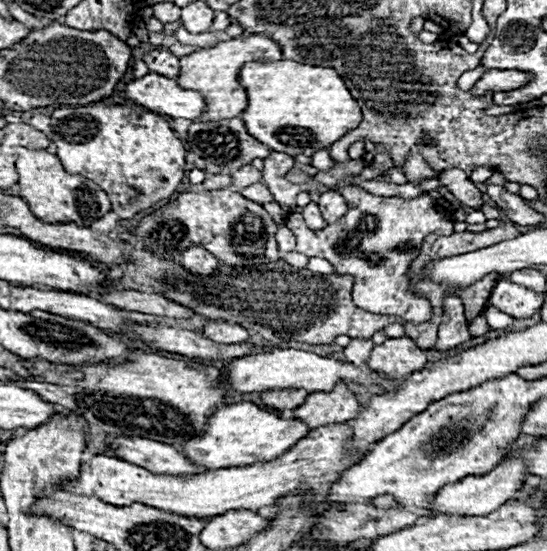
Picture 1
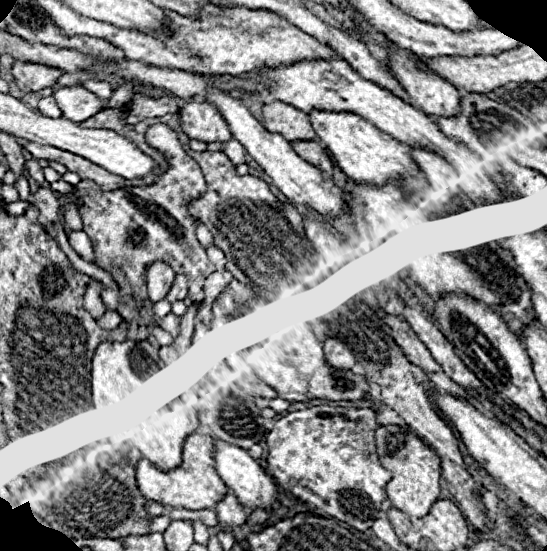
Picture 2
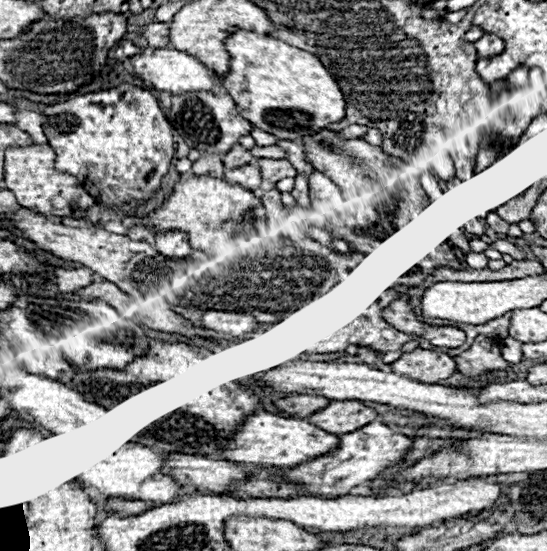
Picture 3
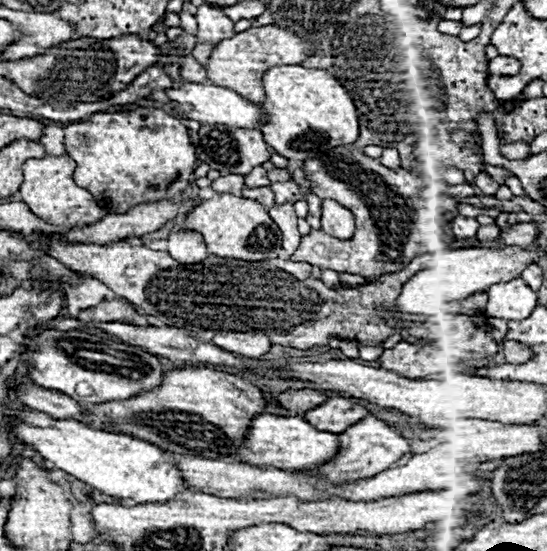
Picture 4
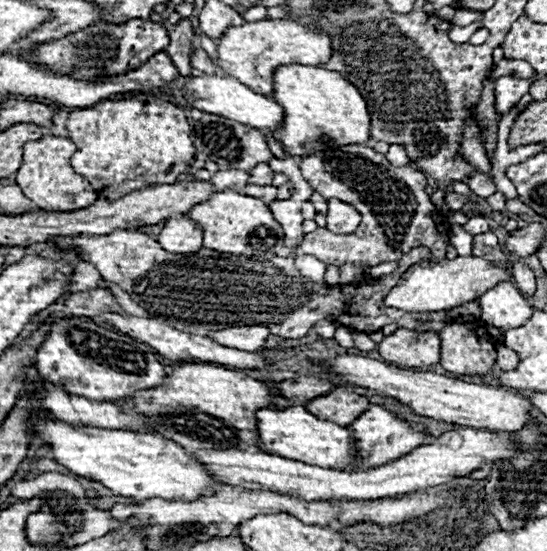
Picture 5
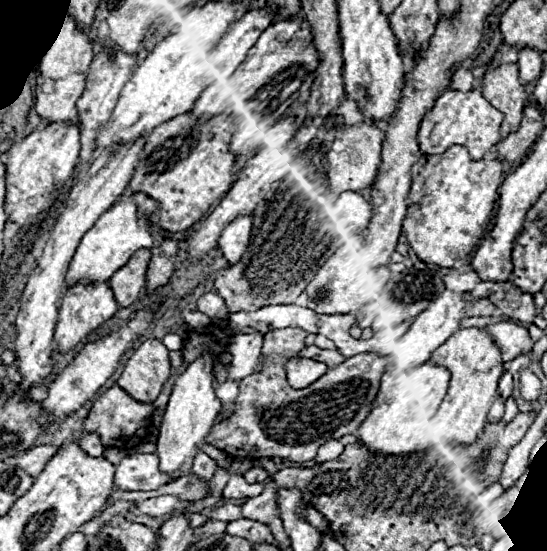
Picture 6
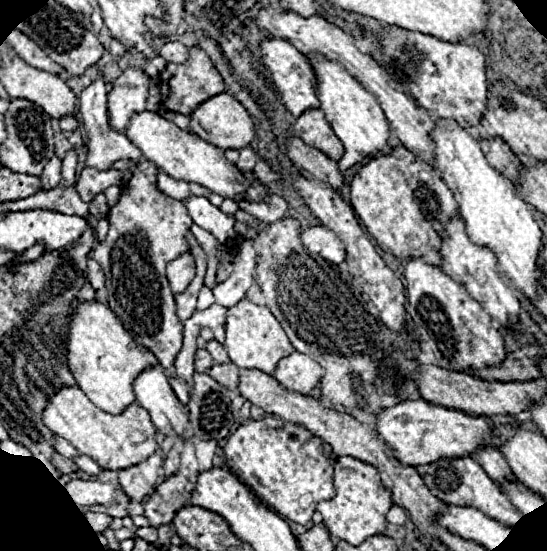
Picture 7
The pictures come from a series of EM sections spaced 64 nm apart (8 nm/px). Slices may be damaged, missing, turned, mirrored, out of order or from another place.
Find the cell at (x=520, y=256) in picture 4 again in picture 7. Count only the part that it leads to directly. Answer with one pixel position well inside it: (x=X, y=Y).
(x=181, y=153)

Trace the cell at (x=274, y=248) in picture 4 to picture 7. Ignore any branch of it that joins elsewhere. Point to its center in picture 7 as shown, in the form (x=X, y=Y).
(x=255, y=337)

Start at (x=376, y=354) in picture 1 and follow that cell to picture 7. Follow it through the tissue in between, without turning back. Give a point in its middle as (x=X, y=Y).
(x=221, y=120)

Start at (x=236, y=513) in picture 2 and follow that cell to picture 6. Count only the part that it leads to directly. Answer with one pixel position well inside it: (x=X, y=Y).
(x=482, y=308)

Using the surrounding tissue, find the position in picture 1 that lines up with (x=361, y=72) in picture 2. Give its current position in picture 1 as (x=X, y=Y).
(x=307, y=497)

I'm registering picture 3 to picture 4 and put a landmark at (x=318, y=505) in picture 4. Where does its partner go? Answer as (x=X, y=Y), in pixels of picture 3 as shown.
(x=327, y=504)

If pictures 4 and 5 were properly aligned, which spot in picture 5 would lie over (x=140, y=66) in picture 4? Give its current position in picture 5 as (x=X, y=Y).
(x=144, y=50)

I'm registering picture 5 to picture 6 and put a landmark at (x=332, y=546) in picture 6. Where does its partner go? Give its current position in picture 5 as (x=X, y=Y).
(x=479, y=95)

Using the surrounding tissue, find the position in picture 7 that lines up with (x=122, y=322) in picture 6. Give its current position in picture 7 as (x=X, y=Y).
(x=281, y=114)

